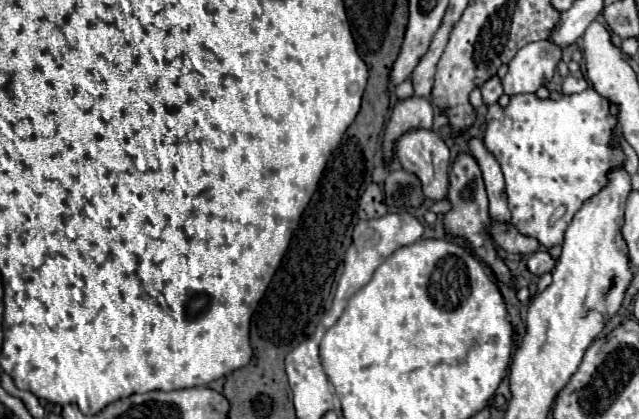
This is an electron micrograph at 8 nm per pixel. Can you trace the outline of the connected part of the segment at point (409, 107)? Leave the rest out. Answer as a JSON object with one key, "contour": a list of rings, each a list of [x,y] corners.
{"contour":[[[408,97],[408,99],[402,99],[394,105],[392,109],[392,117],[390,117],[390,123],[386,127],[386,133],[384,133],[384,153],[386,153],[386,159],[390,159],[392,155],[392,147],[394,147],[394,141],[406,133],[408,129],[414,129],[414,127],[424,127],[424,129],[430,129],[432,127],[432,119],[434,119],[434,105],[430,99],[426,97]]]}

